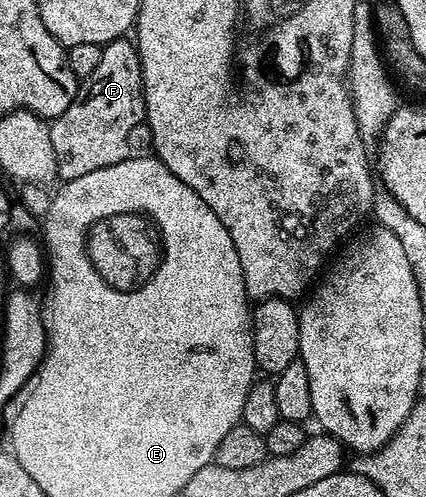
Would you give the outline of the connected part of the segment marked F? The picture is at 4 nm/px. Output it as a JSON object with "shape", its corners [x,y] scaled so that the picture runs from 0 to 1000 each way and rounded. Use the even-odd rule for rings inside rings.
{"shape":[[[298,76],[258,80],[242,91],[228,141],[190,163],[185,187],[171,197],[162,221],[117,243],[124,310],[134,310],[136,360],[155,366],[190,358],[190,350],[209,350],[216,342],[237,342],[298,320],[310,304],[308,272],[338,241],[336,143],[326,131],[326,99]]]}

